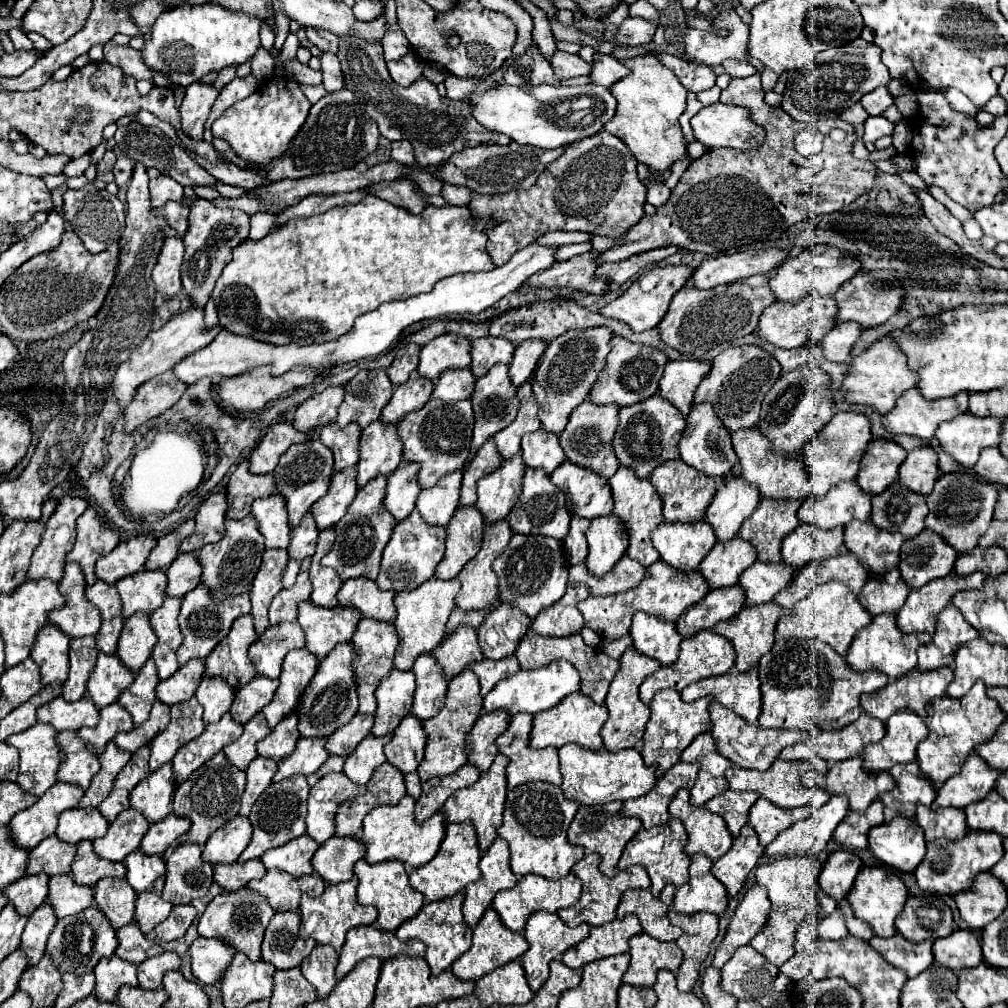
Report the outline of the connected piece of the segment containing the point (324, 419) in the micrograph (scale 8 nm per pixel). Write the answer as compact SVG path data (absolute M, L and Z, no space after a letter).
M333 386L321 394L315 394L297 408L295 418L293 418L293 426L299 432L311 434L313 430L317 430L321 426L335 422L337 406L341 402L343 402L343 388L341 386Z

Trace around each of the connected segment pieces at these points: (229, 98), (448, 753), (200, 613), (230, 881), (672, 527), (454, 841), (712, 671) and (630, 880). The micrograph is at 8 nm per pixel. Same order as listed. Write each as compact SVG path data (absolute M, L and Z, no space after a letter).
M249 74L249 76L245 76L245 78L235 78L233 82L229 82L229 84L221 90L219 98L215 100L215 104L213 104L213 108L211 108L211 114L209 114L207 122L205 122L205 126L211 128L211 124L221 116L221 112L223 112L225 108L229 108L229 106L233 106L235 102L251 96L257 88L259 88L259 80L257 80L253 74Z
M465 668L461 674L457 674L457 678L453 678L449 682L445 706L441 708L441 712L437 716L423 722L423 730L427 734L427 746L425 746L425 758L417 768L421 784L425 784L431 778L455 774L467 762L467 758L465 758L465 734L473 728L475 720L479 718L481 702L483 702L483 698L479 694L477 676L469 668Z
M201 584L195 590L187 592L183 596L183 604L181 604L181 612L179 612L179 628L183 634L183 644L177 650L179 666L187 664L193 658L205 658L227 636L233 620L243 614L249 614L249 612L251 612L249 594L243 594L237 598L227 598L225 602L219 604L219 602L213 602L213 598L209 598L209 592Z
M249 860L245 864L233 862L229 866L213 866L213 880L227 892L241 890L249 880L261 878L265 874L265 868L259 860Z
M703 520L695 524L669 524L663 522L653 532L653 544L665 564L675 570L697 570L701 560L709 554L717 538Z
M471 822L445 824L445 838L439 846L439 852L435 854L435 858L431 862L427 862L425 866L421 866L409 874L409 884L413 890L421 892L425 896L425 900L429 900L429 902L443 900L447 896L453 896L453 894L465 890L465 886L469 882L477 882L481 878L481 872L477 866L479 858L481 858L481 850L477 846L477 836L475 836Z
M703 630L701 634L695 634L693 638L685 638L681 642L681 652L679 652L677 662L673 662L669 666L661 666L657 672L653 672L651 676L645 678L645 682L639 688L639 698L641 698L641 702L649 704L651 698L661 690L671 688L671 690L681 692L691 682L697 682L697 680L703 680L709 676L721 676L721 674L729 672L733 662L735 662L735 650L727 642L727 638L721 638L719 634L715 634L711 630L707 630L707 632Z
M585 854L583 860L579 860L575 866L573 866L573 874L583 882L583 894L579 898L579 902L571 908L565 908L565 910L559 910L557 916L569 924L569 926L579 926L579 924L589 924L589 926L603 926L603 924L609 924L615 920L615 910L619 906L619 900L621 896L627 892L627 890L633 890L633 888L649 888L649 874L645 874L645 868L641 866L629 866L627 870L621 870L617 872L613 878L605 876L601 870L599 870L599 854Z

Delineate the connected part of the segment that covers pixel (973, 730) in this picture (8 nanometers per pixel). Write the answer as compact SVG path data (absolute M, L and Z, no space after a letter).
M975 682L973 688L969 690L969 694L965 694L965 698L957 698L957 700L953 700L949 696L935 698L933 702L929 702L929 710L927 710L927 718L925 718L929 736L927 736L927 740L923 740L917 746L919 770L933 784L947 782L951 776L959 774L965 758L973 752L973 748L985 740L989 740L1003 720L1005 720L1003 710L997 706L997 702L993 702L985 694L983 682Z

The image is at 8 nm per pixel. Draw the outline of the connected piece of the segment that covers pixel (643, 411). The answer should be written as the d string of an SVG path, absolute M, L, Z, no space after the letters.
M651 396L633 404L631 408L619 410L619 426L613 436L613 450L621 466L633 470L637 478L649 478L657 466L679 458L677 444L683 430L685 420L677 414L677 408L671 406L671 402L661 400L661 396Z

